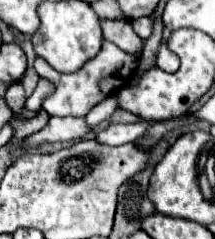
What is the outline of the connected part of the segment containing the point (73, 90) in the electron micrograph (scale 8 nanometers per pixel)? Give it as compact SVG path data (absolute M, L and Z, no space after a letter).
M103 42L101 52L91 58L81 70L71 72L71 74L61 74L55 68L47 64L47 60L41 60L39 56L35 58L35 70L41 78L47 78L55 84L55 92L43 100L43 108L49 112L49 116L85 116L95 104L99 104L105 96L117 92L119 88L125 86L127 78L131 72L137 68L139 56L131 56L117 48L113 42Z

